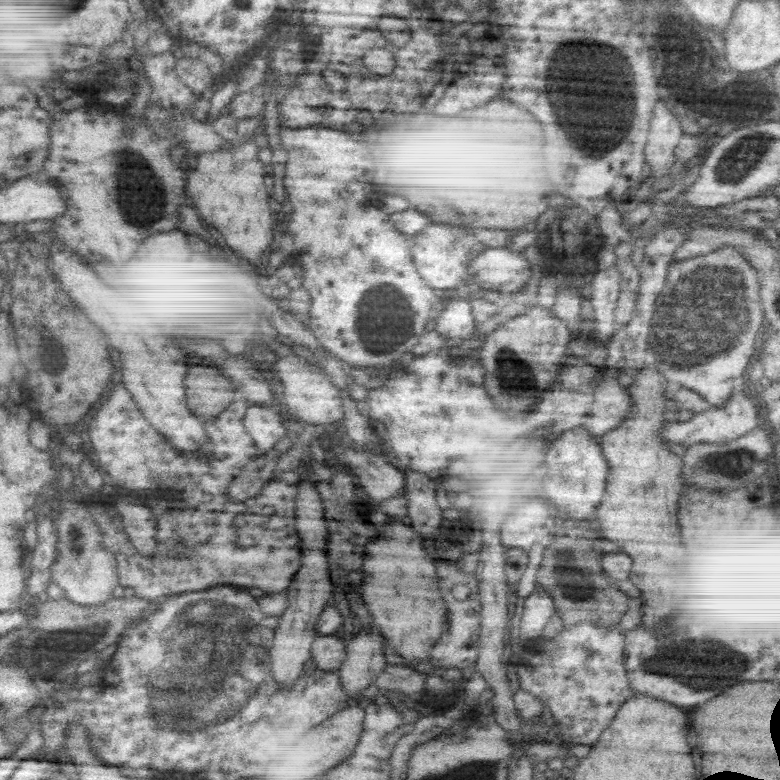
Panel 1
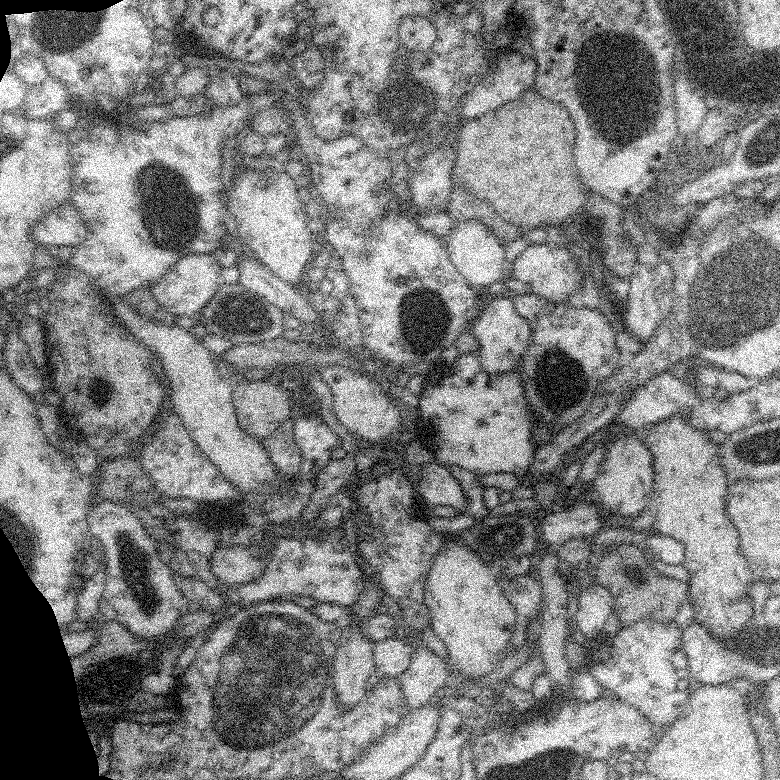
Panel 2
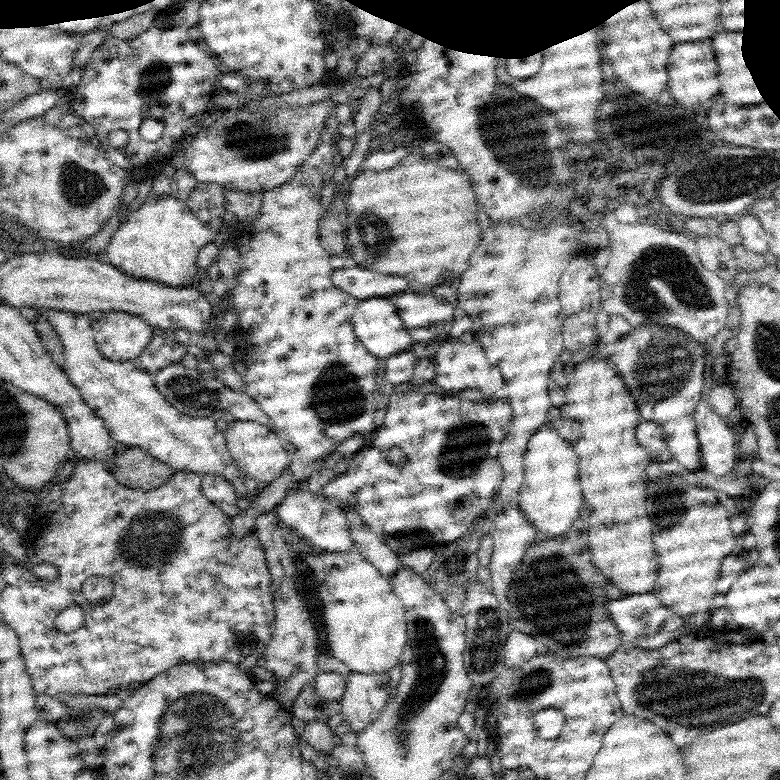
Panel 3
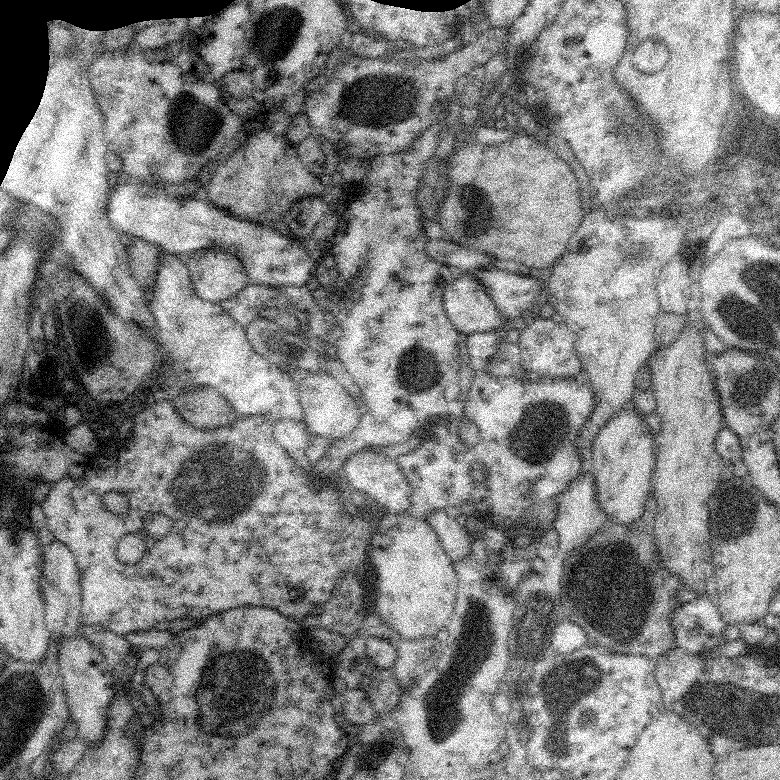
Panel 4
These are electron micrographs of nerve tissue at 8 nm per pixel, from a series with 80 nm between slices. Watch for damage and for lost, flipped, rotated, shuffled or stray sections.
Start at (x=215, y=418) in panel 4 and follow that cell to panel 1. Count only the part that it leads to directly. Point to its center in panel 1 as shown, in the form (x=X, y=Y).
(x=208, y=393)

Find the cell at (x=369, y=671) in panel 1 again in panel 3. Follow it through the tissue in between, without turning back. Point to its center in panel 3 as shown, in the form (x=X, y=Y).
(x=364, y=697)

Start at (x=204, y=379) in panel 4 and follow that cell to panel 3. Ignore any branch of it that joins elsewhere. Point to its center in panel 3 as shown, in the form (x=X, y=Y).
(x=126, y=397)

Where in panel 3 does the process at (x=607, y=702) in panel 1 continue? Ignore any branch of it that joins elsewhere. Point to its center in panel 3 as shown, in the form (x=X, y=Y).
(x=582, y=688)

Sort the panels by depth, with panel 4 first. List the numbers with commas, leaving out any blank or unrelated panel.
4, 3, 1, 2

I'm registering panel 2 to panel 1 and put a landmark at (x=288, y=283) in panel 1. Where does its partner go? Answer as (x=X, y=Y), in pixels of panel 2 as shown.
(x=327, y=291)

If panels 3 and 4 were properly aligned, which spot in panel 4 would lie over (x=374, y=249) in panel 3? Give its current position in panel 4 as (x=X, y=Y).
(x=477, y=226)

